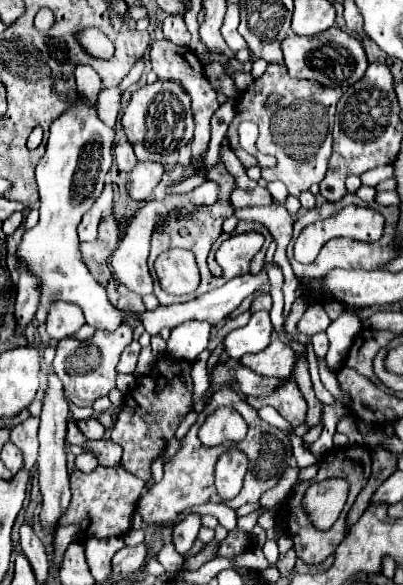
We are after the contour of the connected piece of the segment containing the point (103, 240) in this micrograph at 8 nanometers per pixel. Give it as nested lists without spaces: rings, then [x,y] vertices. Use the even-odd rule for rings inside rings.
[[[109,215],[99,225],[99,235],[93,243],[81,243],[81,255],[83,263],[89,267],[91,275],[107,289],[109,301],[117,305],[117,289],[115,289],[115,277],[109,269],[109,257],[117,249],[119,239],[119,227],[115,219]]]

